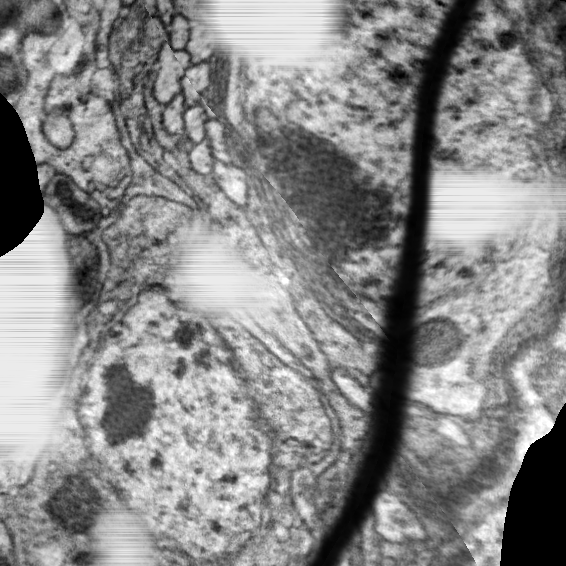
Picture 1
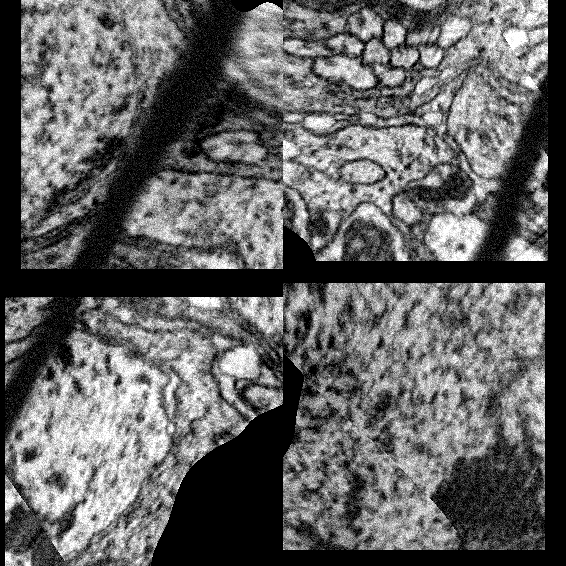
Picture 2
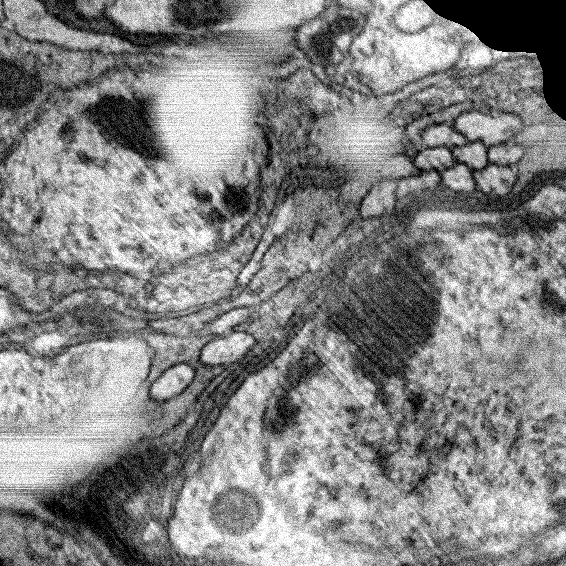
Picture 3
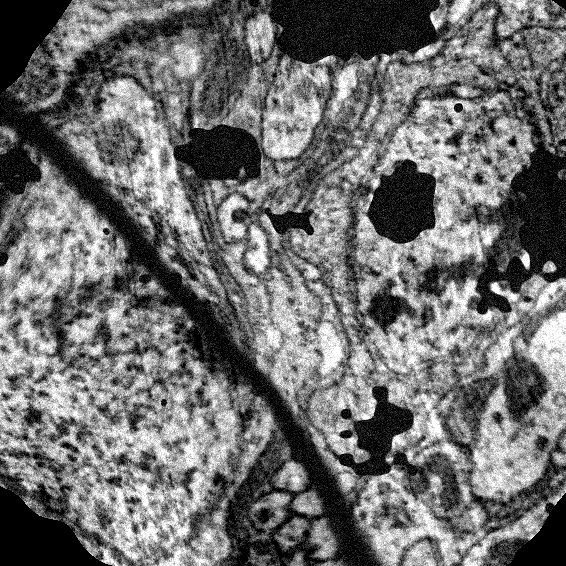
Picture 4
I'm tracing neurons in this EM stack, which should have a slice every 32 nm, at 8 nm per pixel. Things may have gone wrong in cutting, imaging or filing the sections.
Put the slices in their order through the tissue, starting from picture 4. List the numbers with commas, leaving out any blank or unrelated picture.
4, 2, 3, 1

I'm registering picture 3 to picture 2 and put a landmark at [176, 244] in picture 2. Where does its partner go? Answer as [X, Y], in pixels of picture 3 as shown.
[93, 342]

